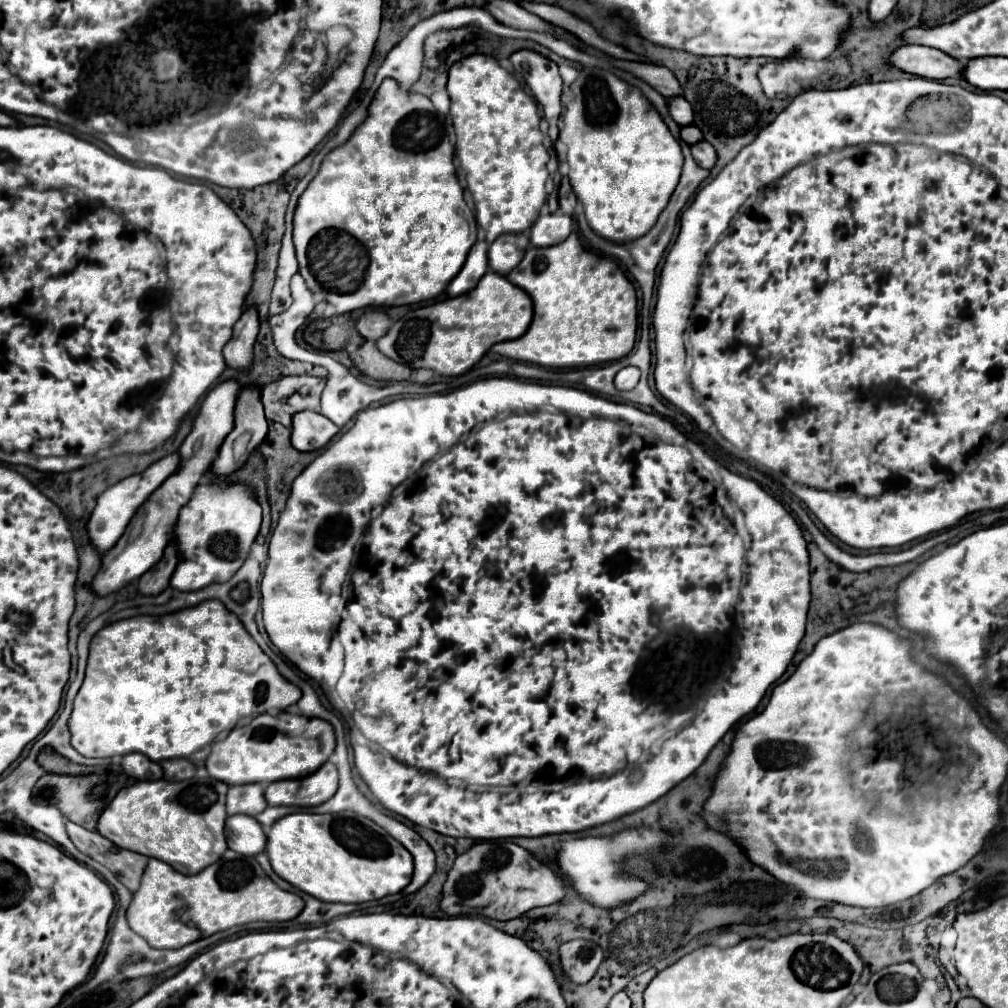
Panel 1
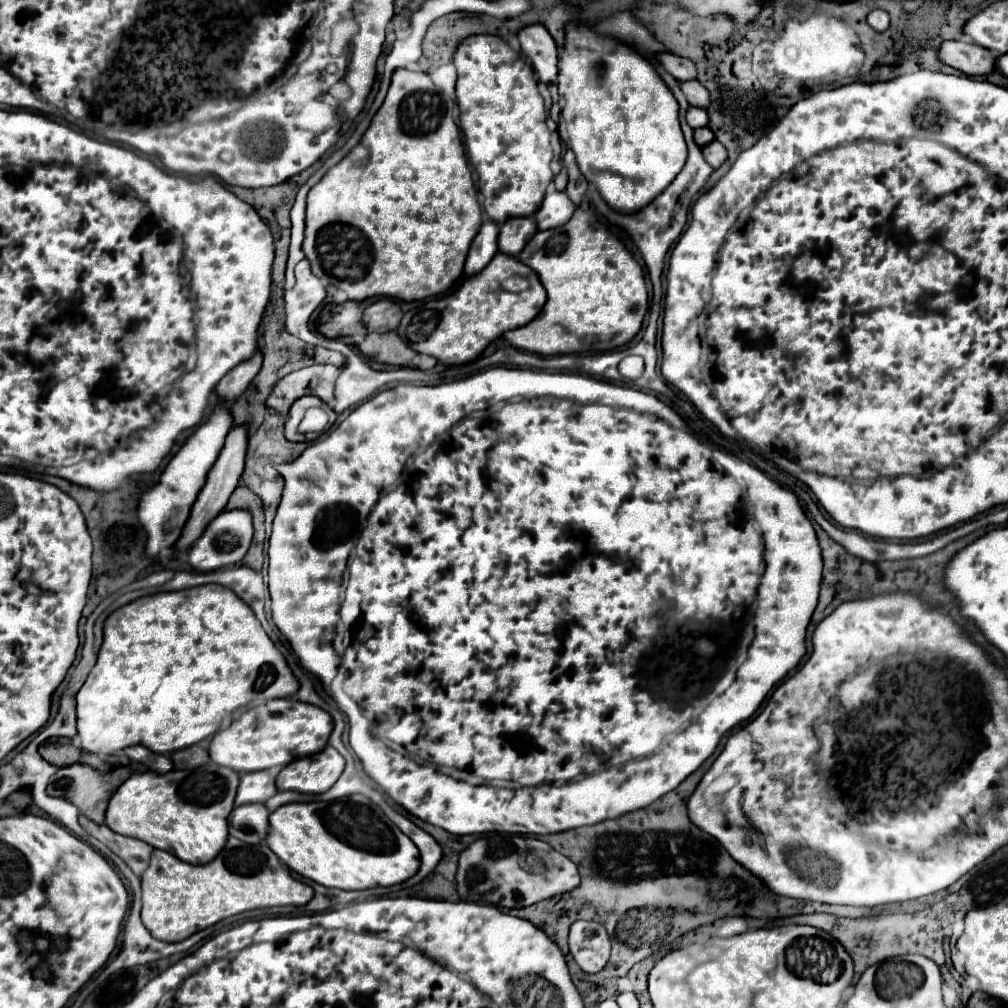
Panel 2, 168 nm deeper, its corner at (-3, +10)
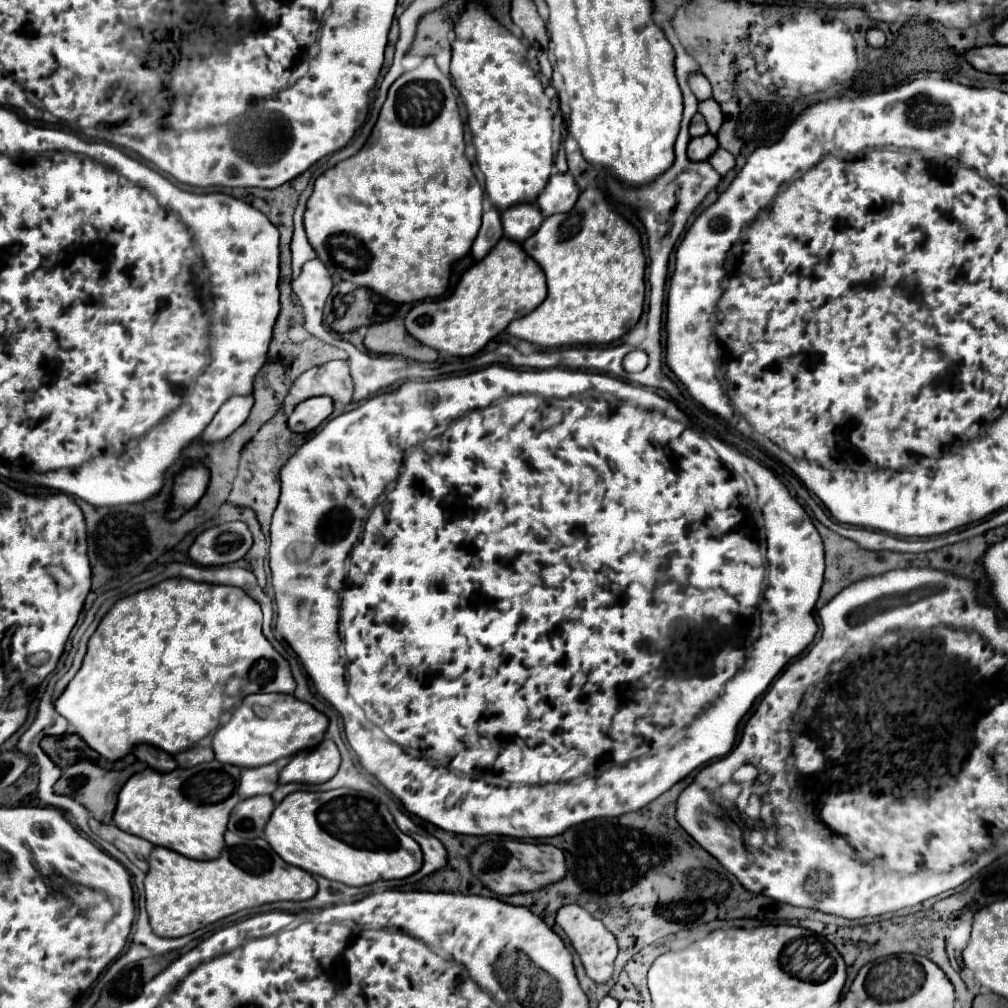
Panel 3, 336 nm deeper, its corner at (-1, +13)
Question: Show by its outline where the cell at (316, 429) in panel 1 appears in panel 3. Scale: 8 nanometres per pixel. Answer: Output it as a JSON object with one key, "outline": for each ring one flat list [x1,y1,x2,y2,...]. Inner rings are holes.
{"outline":[[311,397,301,401,287,419,293,433,311,433,333,413,333,401,327,397]]}

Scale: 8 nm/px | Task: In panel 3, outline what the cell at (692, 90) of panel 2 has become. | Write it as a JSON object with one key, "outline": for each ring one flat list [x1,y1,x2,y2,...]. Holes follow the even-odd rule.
{"outline":[[709,97,709,99,705,99,705,101,699,101,699,113,705,117,705,121,707,121,707,125,709,125,709,131,711,131,713,135,717,135,719,123,723,123,723,115,721,115,719,103,717,103,713,97]]}

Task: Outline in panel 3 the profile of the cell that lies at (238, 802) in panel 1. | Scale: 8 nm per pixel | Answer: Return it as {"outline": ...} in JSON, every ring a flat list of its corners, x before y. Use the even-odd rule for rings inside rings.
{"outline":[[263,765,255,769,241,769,239,799,249,799,255,795,271,795,277,789,279,769,277,765]]}

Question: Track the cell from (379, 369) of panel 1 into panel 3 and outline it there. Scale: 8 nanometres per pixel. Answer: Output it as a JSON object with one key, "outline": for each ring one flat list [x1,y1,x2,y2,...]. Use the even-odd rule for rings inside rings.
{"outline":[[401,317,371,325,365,335,365,347,375,355,399,355,423,363,431,363,437,359,437,351,423,347,407,335]]}

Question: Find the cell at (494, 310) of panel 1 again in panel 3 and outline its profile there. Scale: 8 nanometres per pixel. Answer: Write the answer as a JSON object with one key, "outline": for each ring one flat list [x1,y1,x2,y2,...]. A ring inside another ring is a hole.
{"outline":[[501,239,491,253,467,269,451,297,433,303,421,301,405,315,405,329,419,343,451,357,471,357,479,353,495,335,515,319,529,315,547,297,541,267,523,251,519,243]]}

